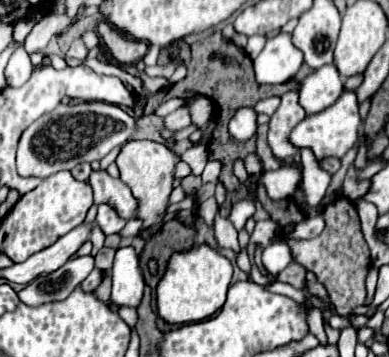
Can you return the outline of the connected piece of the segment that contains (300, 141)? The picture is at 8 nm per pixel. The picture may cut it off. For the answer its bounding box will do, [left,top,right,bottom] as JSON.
[288,91,360,161]

